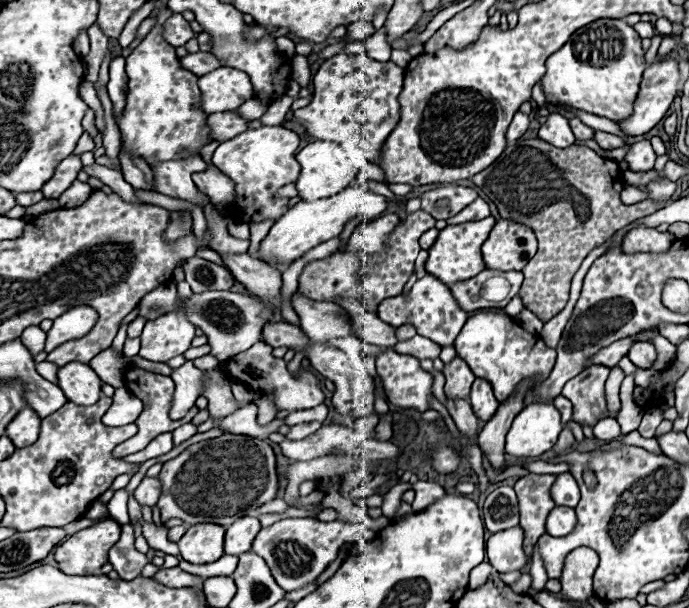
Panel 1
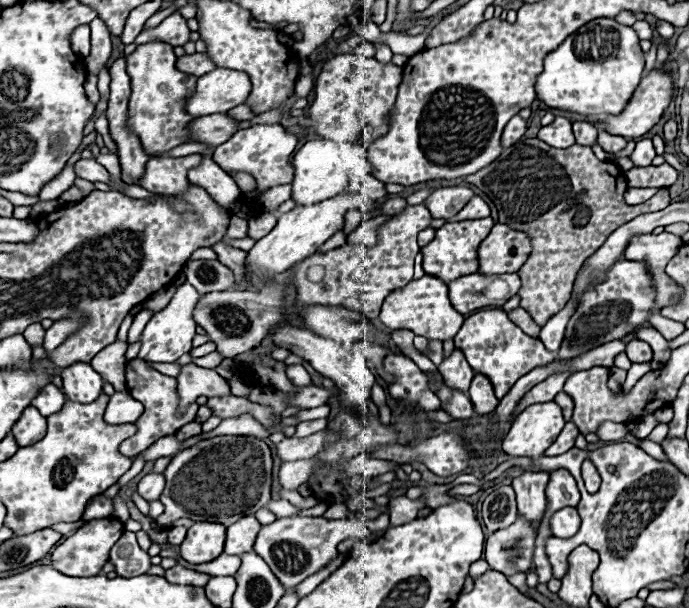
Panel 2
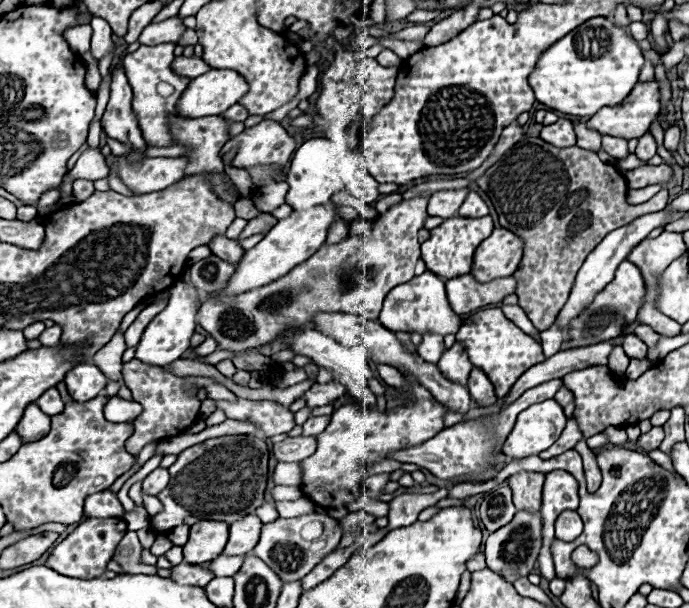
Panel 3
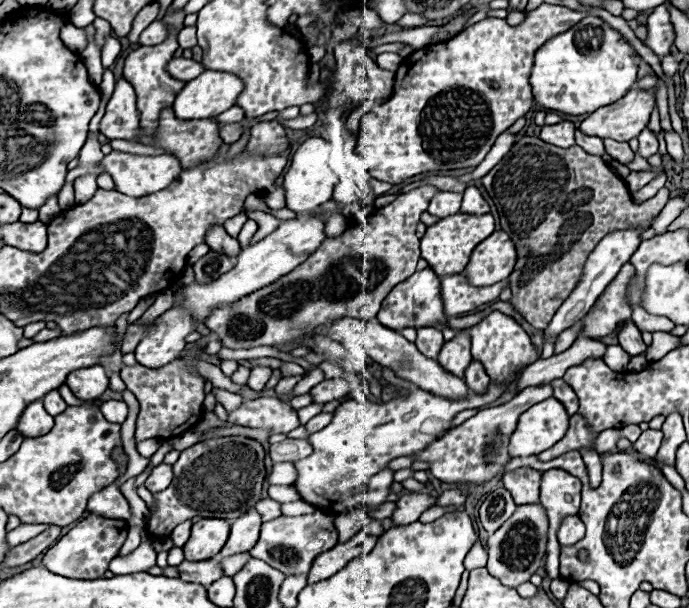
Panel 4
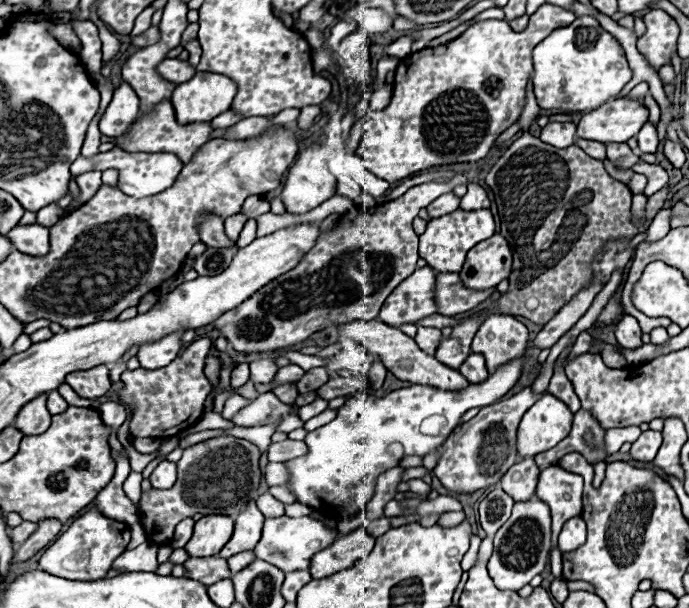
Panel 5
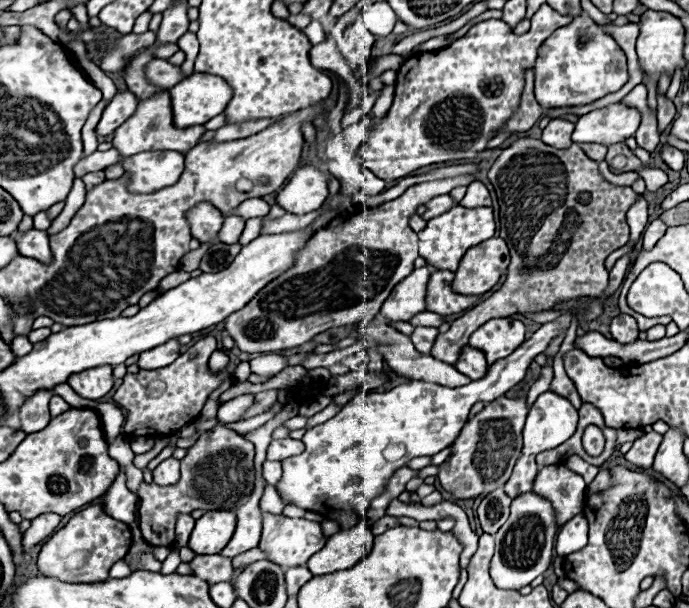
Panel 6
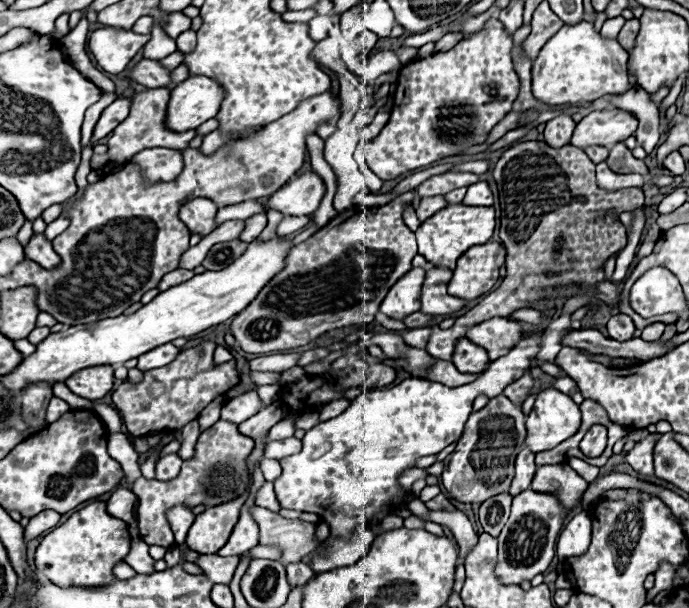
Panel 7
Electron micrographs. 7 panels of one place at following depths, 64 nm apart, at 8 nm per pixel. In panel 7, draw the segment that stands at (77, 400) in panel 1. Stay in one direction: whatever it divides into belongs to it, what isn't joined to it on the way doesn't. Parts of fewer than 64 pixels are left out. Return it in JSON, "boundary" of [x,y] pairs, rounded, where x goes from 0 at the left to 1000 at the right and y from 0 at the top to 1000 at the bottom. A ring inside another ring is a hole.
{"boundary":[[[131,602],[116,612],[107,612],[99,625],[96,635],[128,658],[142,658],[154,651],[163,641],[165,632],[165,605],[163,602]]]}

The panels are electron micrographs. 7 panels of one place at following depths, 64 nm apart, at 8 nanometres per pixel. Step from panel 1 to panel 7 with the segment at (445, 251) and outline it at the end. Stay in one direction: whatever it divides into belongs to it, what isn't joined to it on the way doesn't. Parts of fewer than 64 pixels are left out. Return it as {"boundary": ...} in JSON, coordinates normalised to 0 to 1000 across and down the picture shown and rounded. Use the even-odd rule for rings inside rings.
{"boundary":[[[650,336],[644,345],[624,355],[604,378],[607,391],[607,418],[612,418],[624,434],[642,441],[662,441],[662,428],[685,405],[705,401],[717,385],[717,342],[714,339],[673,339],[673,336]]]}

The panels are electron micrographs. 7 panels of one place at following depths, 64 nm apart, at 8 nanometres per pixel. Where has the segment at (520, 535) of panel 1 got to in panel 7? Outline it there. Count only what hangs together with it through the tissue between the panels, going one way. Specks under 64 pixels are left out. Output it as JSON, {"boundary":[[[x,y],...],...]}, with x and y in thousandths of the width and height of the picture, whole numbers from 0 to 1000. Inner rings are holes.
{"boundary":[[[775,806],[755,809],[743,826],[740,855],[734,859],[734,865],[729,868],[729,875],[723,882],[723,924],[720,924],[720,938],[717,938],[723,954],[729,961],[755,961],[758,954],[772,954],[778,944],[787,944],[798,931],[798,924],[807,911],[804,901],[807,901],[807,888],[810,888],[816,865],[819,865],[819,836],[810,829],[807,816],[775,809]]]}

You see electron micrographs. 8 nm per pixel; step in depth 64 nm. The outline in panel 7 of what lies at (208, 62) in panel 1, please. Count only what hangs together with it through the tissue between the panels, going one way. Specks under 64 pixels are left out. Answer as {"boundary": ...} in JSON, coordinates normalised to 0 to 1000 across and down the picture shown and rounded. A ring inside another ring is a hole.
{"boundary":[[[203,99],[192,118],[189,128],[194,128],[200,138],[209,138],[212,145],[244,145],[250,128],[247,128],[247,115],[238,112],[229,99]]]}

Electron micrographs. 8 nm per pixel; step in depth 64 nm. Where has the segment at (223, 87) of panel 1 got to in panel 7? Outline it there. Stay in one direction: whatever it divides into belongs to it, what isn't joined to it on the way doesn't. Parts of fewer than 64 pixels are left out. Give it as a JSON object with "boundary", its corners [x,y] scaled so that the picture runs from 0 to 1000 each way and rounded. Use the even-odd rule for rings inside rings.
{"boundary":[[[276,125],[250,145],[241,207],[253,217],[282,214],[313,191],[322,164],[325,145],[319,145],[313,132],[302,125]]]}

